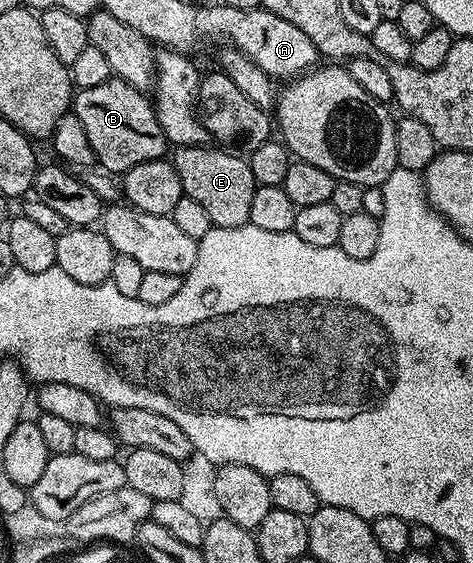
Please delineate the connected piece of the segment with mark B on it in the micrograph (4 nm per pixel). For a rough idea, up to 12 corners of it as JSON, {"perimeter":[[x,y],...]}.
{"perimeter":[[112,77],[76,90],[96,164],[108,173],[161,159],[154,102]]}

